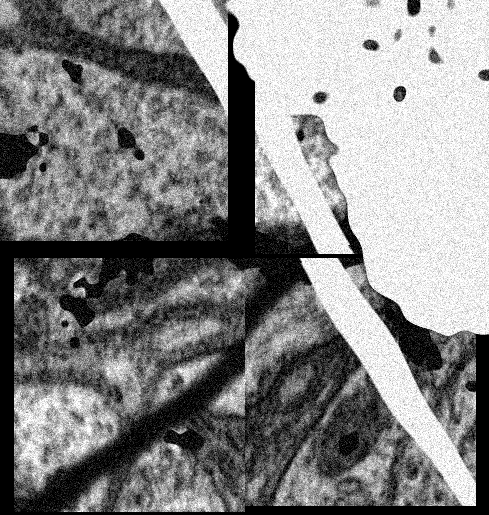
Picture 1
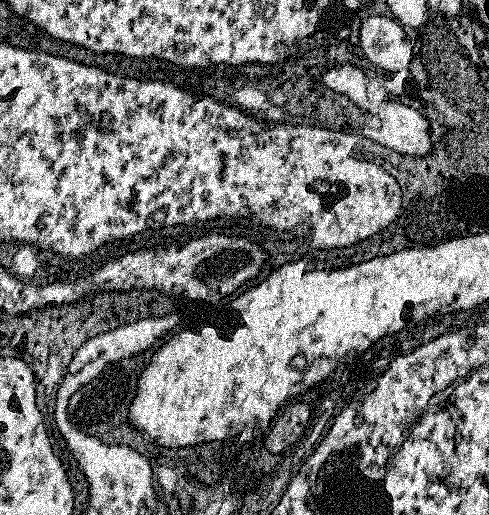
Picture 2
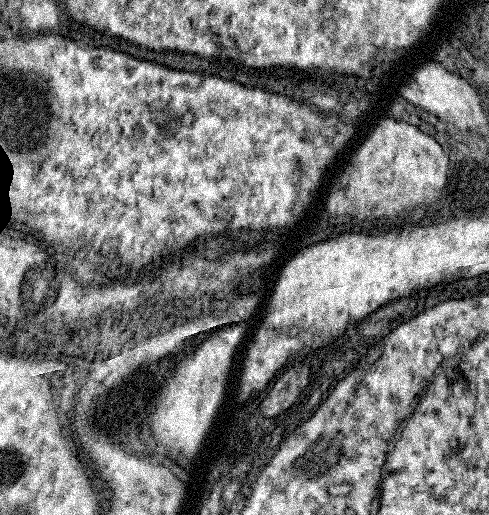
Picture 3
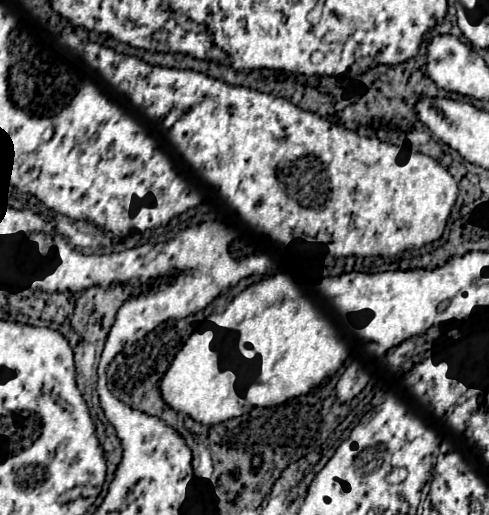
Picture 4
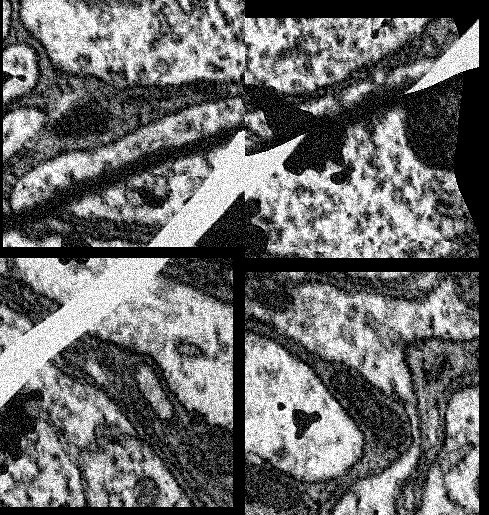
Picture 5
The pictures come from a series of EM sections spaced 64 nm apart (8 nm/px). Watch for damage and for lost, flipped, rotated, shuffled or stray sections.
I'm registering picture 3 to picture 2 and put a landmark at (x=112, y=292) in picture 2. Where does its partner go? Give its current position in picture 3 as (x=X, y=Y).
(x=174, y=290)

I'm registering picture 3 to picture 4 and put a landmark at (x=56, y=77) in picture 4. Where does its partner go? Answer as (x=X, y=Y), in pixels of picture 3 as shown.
(x=34, y=127)

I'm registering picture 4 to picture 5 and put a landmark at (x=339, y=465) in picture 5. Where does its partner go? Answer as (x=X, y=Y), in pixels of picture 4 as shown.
(x=173, y=410)

